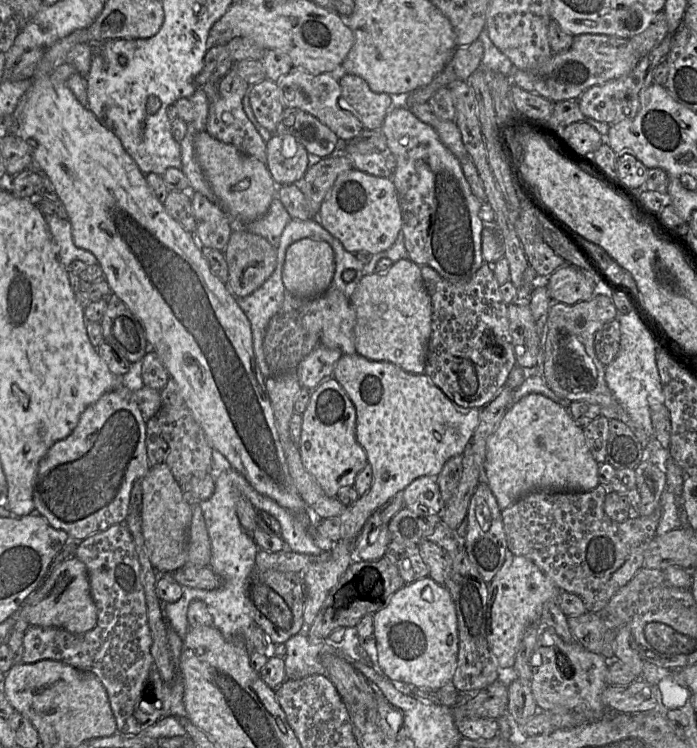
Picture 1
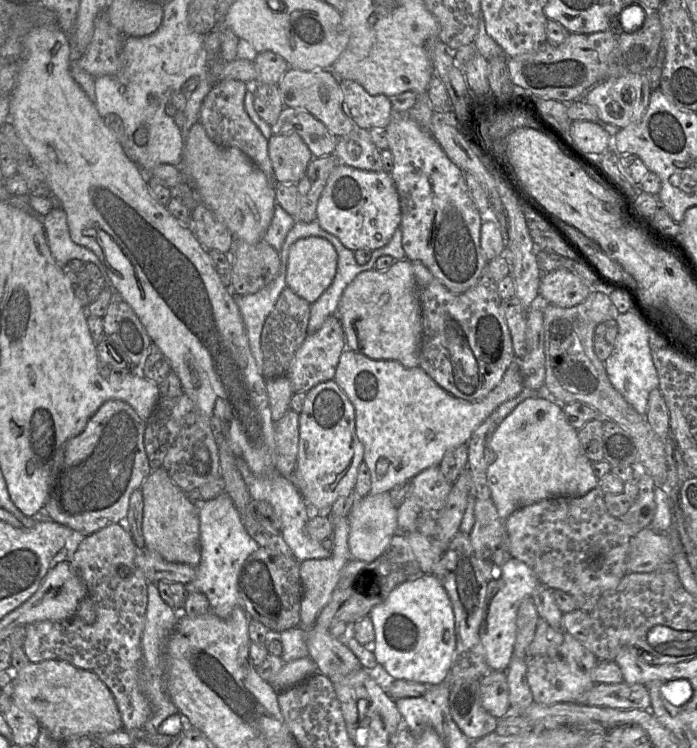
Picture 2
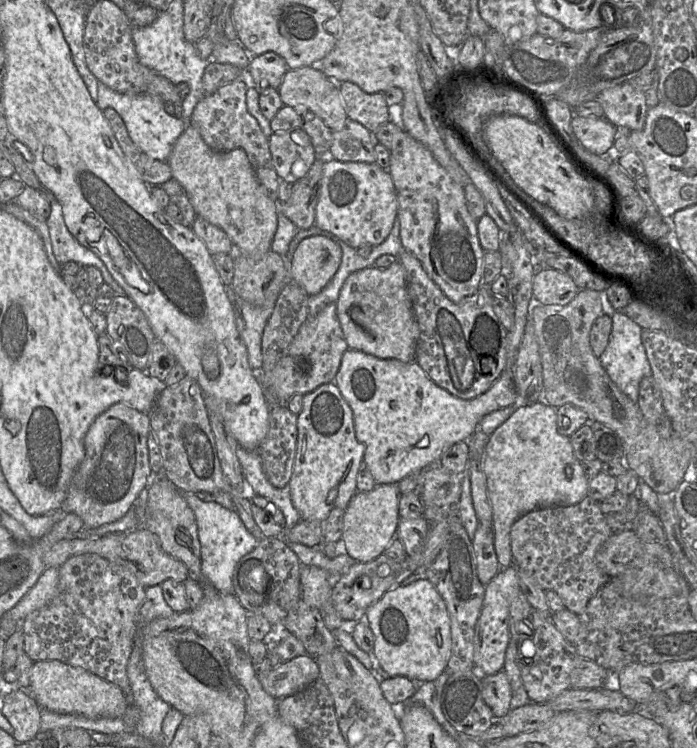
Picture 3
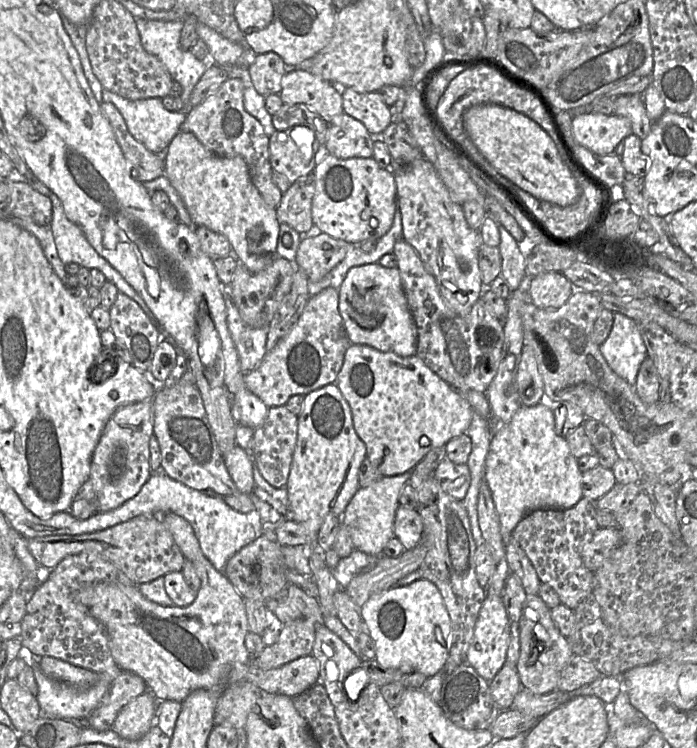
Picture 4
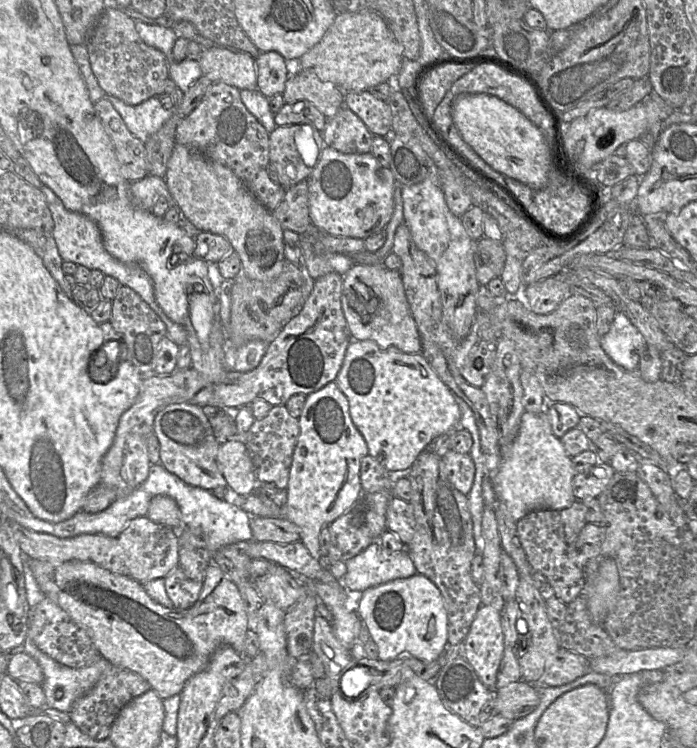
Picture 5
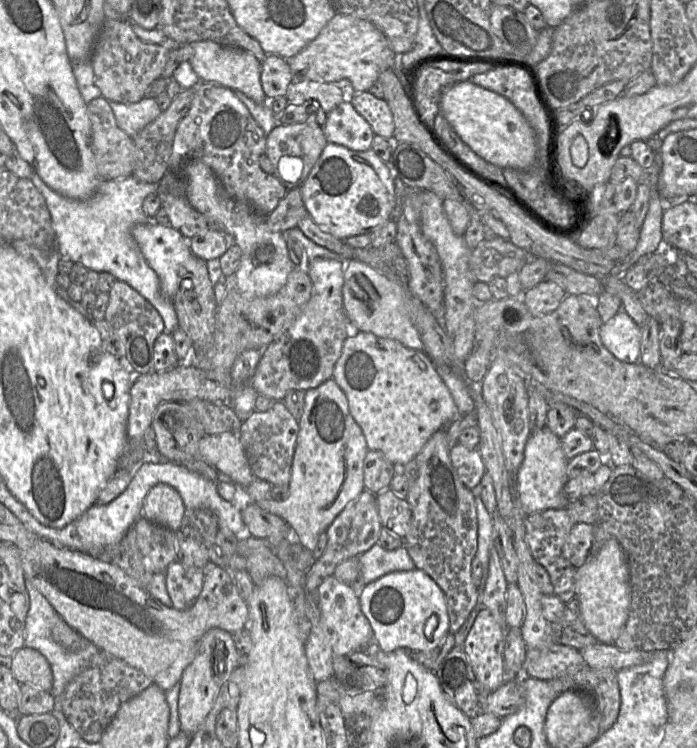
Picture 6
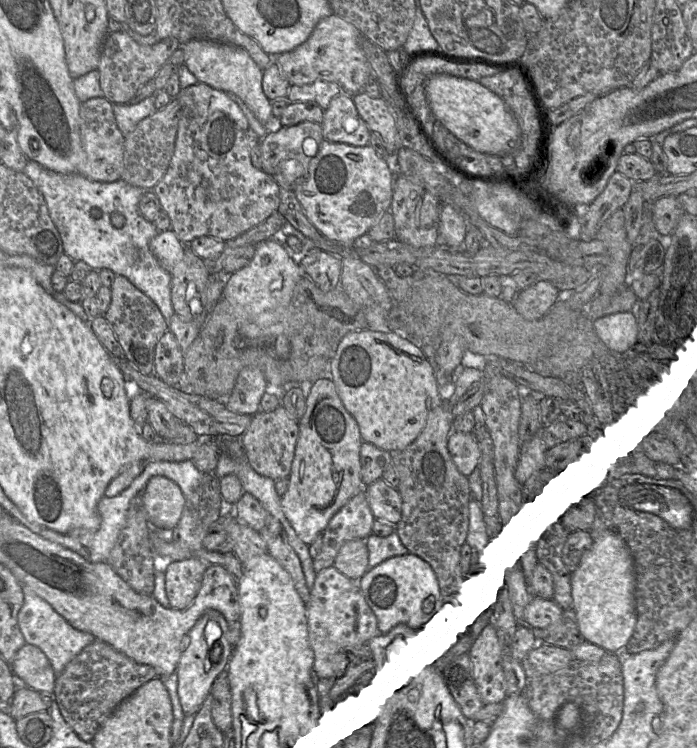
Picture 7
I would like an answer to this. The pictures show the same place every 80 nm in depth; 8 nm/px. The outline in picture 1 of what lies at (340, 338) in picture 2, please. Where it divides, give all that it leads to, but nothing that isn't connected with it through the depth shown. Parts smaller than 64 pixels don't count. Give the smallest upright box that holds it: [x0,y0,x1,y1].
[294,345,342,391]

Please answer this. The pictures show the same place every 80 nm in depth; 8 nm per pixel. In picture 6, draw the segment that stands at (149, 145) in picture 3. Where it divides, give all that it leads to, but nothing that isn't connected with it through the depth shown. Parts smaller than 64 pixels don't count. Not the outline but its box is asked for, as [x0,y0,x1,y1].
[108,97,162,138]

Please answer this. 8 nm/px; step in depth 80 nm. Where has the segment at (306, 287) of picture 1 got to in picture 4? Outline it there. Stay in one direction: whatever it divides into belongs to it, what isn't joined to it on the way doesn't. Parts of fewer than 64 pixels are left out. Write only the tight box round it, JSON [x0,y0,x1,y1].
[295,233,359,282]

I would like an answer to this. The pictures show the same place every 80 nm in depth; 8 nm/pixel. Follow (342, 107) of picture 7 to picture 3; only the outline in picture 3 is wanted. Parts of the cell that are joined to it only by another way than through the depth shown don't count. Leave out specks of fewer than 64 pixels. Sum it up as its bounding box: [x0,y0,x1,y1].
[329,118,376,163]

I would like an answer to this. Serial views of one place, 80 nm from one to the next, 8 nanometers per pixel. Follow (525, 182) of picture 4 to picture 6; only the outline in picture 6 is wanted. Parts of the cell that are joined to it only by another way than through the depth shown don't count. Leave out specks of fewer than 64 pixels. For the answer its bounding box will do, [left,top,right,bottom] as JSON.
[440,81,536,171]

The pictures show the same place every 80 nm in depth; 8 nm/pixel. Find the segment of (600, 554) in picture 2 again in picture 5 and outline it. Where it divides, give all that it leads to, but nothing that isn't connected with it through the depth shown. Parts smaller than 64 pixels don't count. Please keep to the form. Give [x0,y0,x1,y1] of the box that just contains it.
[517,501,587,604]

